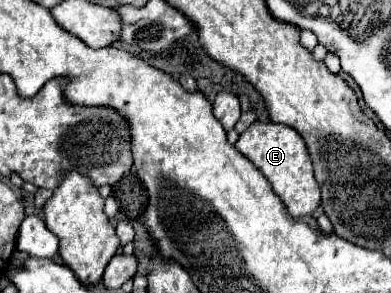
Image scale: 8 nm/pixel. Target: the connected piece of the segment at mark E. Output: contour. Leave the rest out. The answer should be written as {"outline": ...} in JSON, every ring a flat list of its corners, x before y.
{"outline":[[254,121,236,141,236,149,248,157,254,167,268,179,274,193,280,197,292,217,310,215,320,205,320,185,314,179,312,161,304,139,288,125,276,125,272,121]]}

